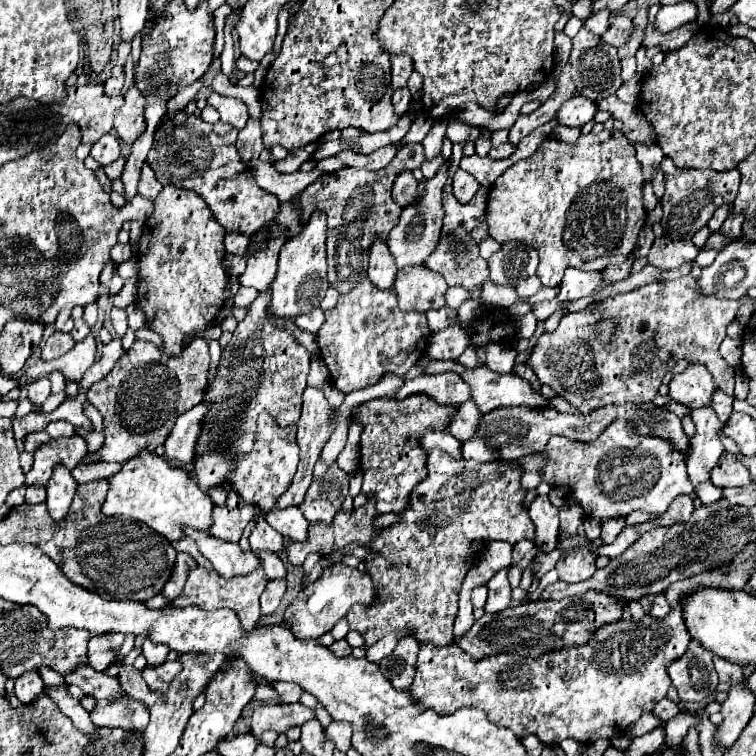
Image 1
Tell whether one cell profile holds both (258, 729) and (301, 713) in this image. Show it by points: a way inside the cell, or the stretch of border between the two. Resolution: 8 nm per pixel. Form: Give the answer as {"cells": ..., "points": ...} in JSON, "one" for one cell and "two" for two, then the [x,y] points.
{"cells":"one","points":[[274,722]]}

